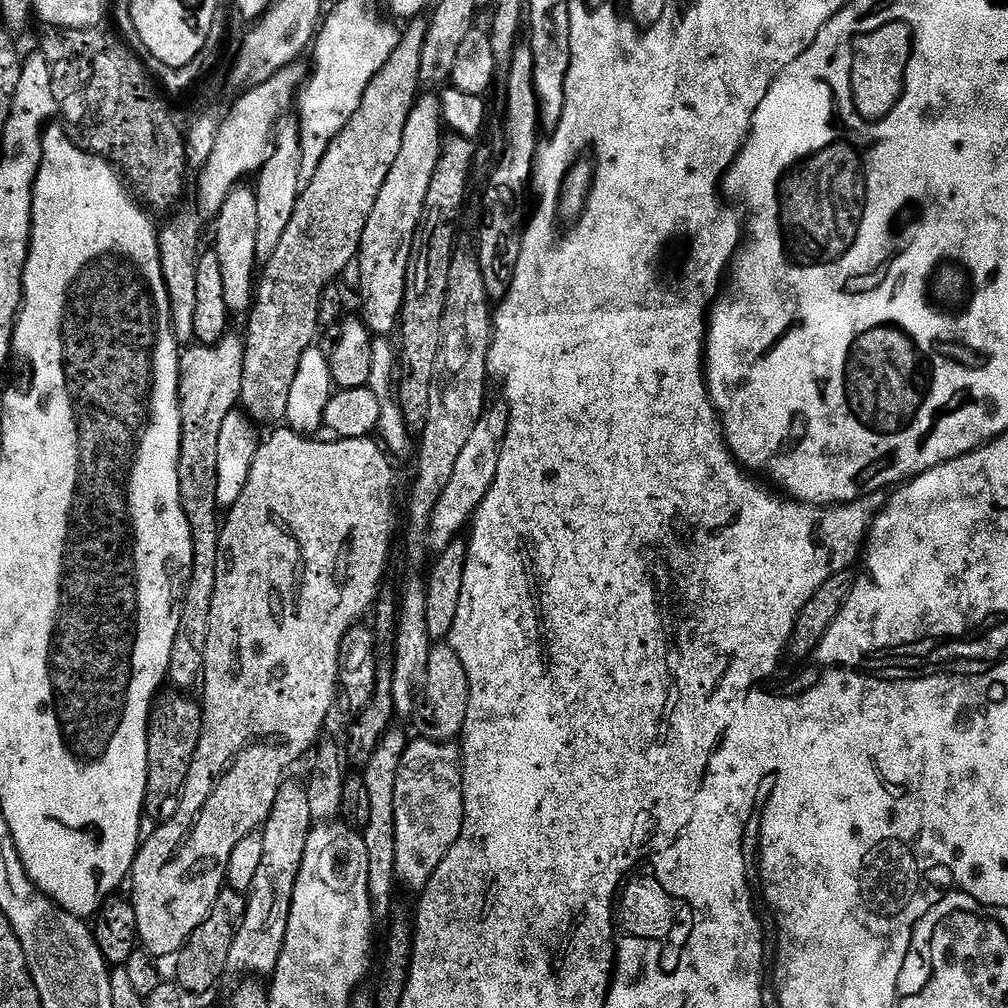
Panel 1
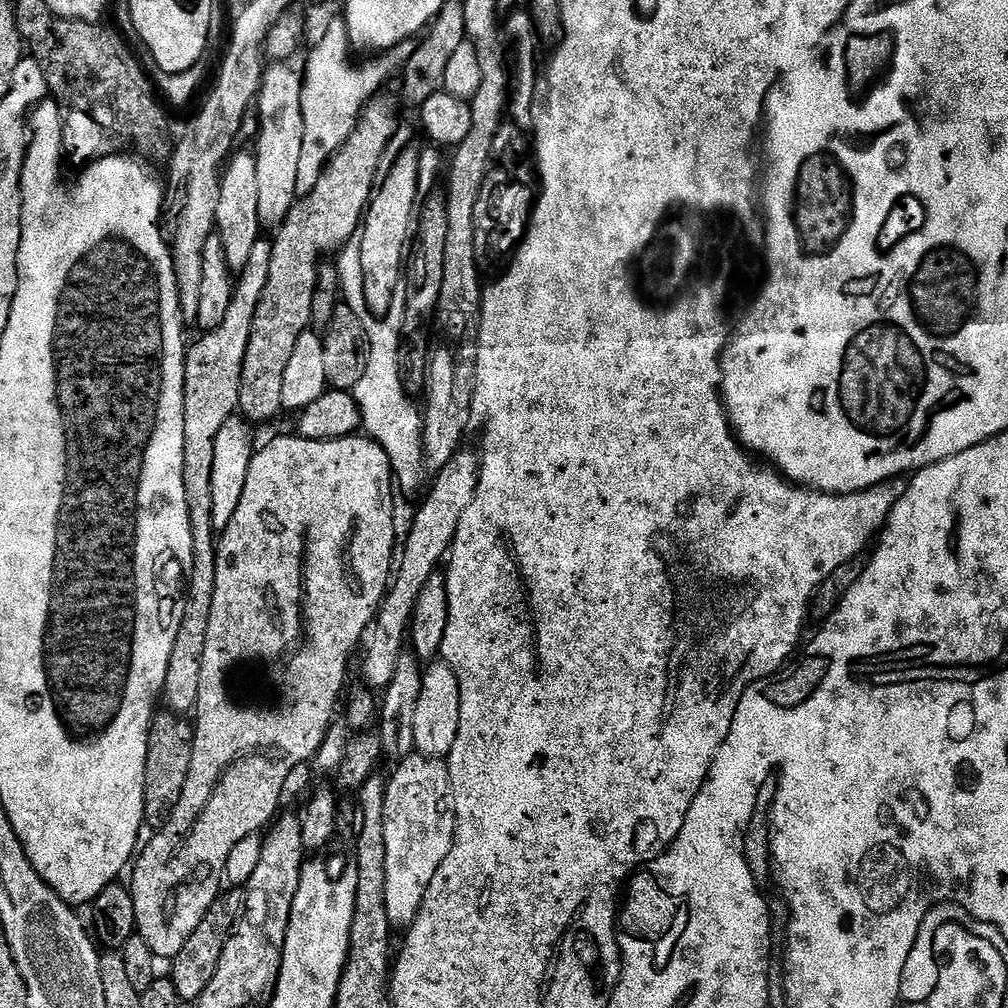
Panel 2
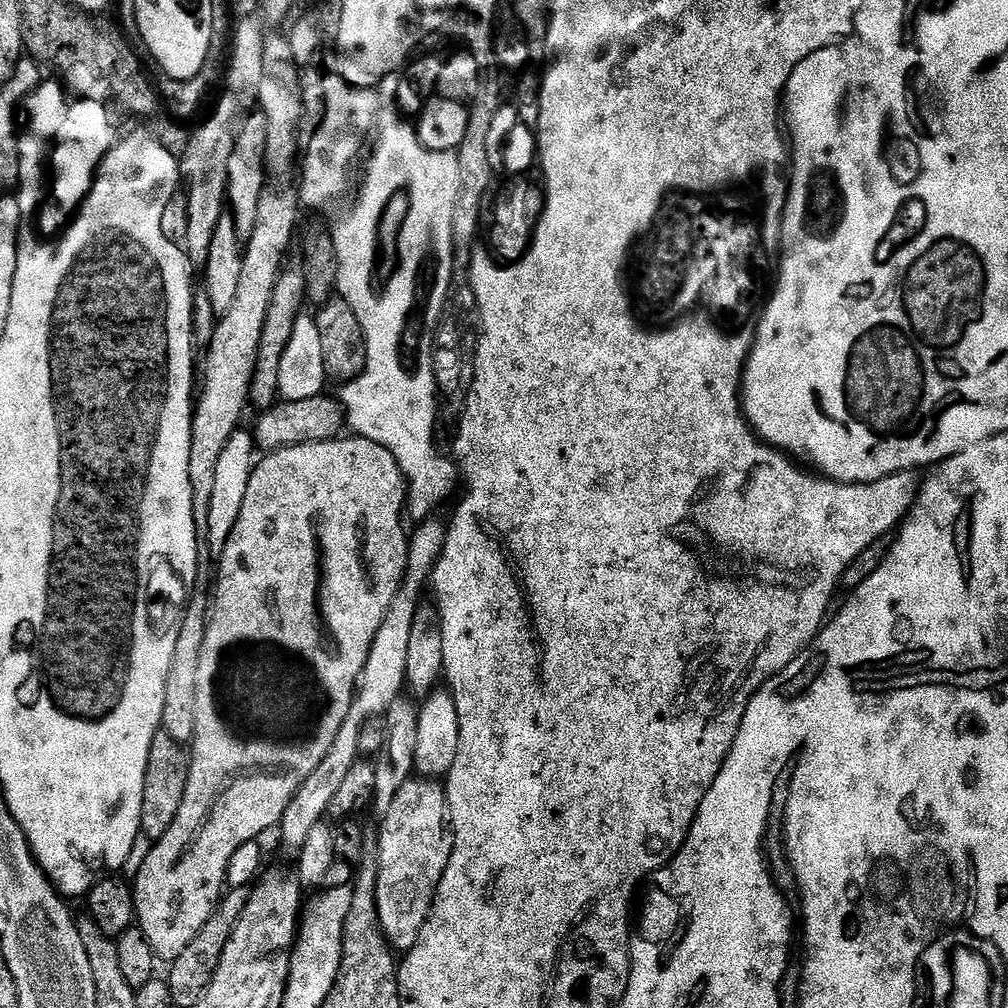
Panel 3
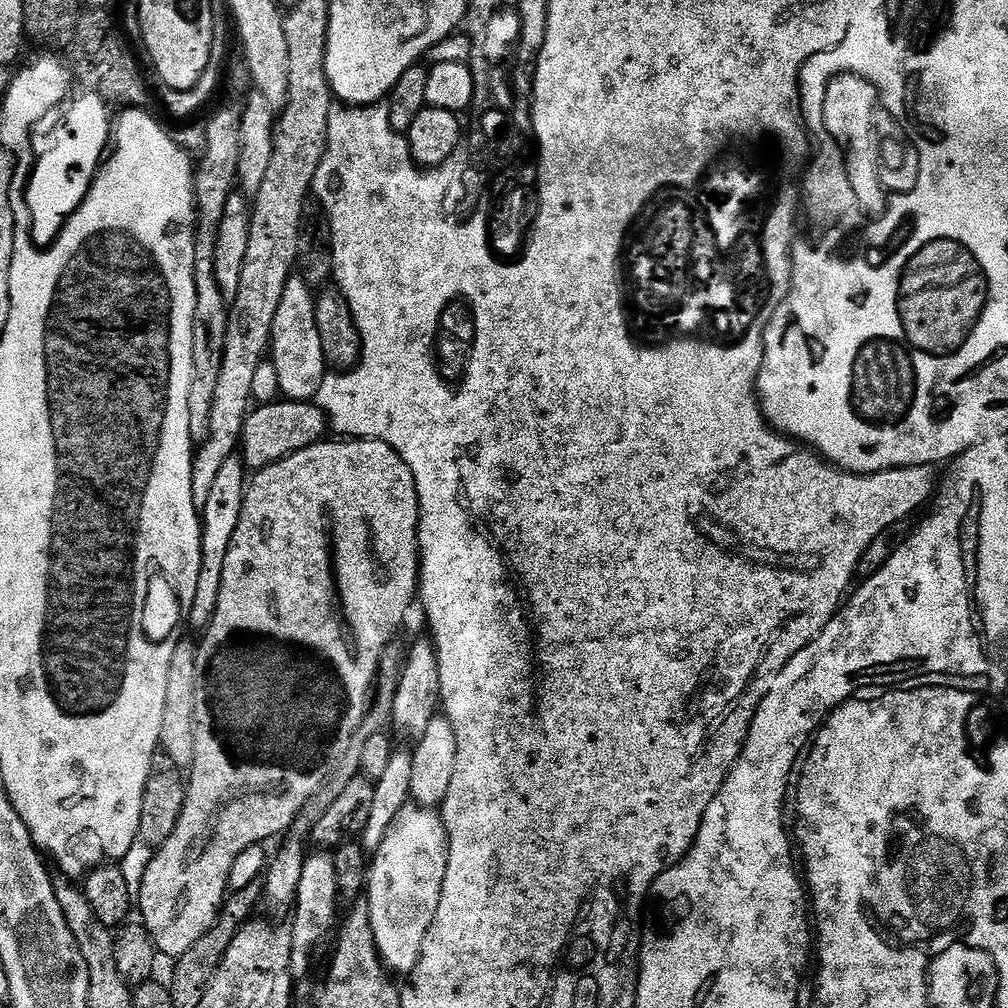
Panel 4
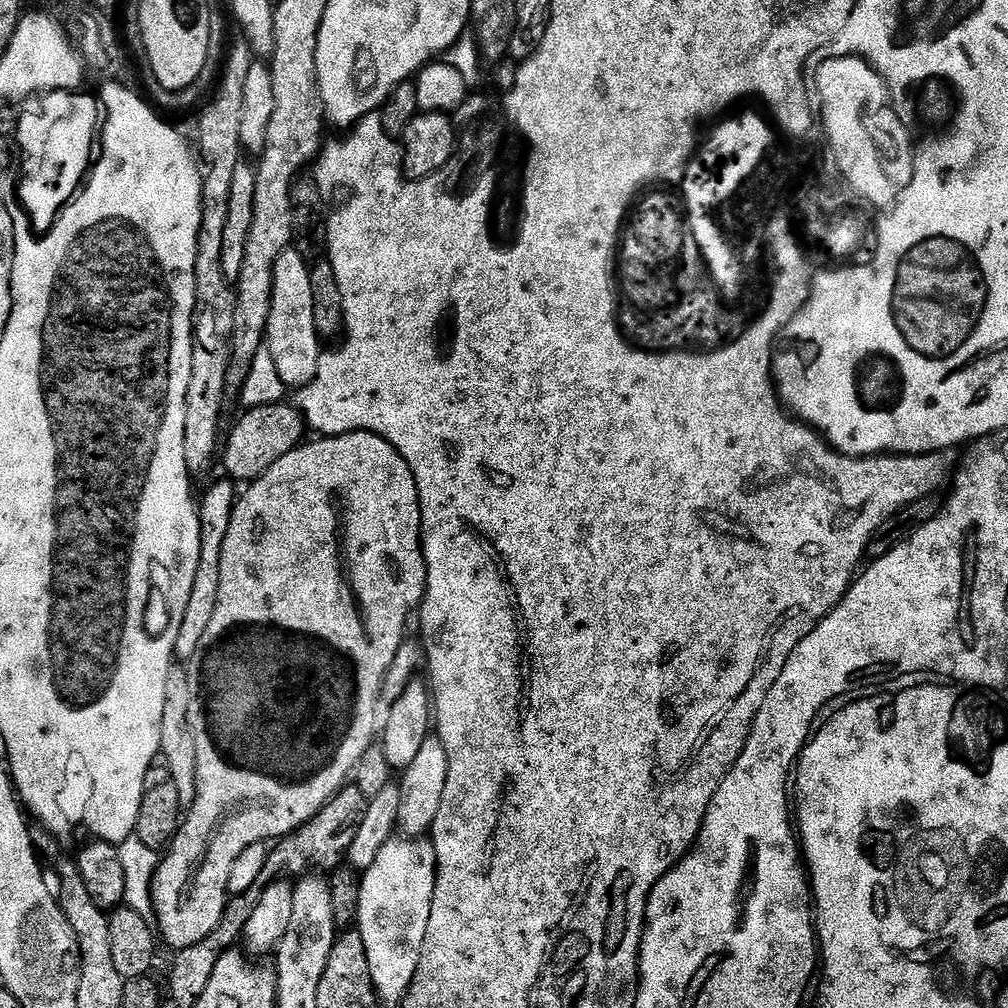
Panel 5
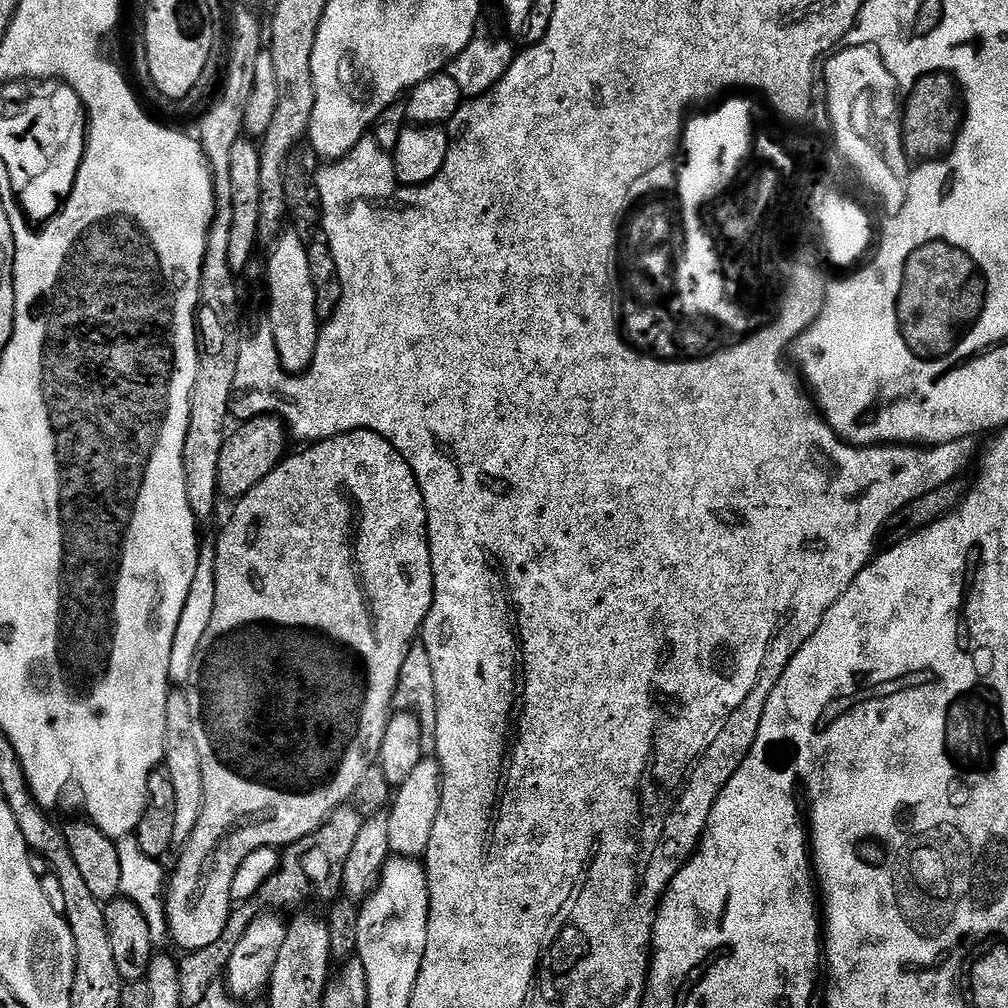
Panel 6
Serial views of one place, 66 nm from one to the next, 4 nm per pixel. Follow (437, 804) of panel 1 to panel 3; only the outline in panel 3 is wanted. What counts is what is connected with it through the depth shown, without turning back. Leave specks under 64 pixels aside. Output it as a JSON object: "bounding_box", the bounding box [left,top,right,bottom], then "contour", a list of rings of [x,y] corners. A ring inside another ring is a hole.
{"bounding_box":[376,778,452,952],"contour":[[[413,778],[398,790],[394,802],[390,802],[390,810],[382,813],[380,824],[380,852],[377,860],[380,863],[379,878],[376,883],[378,898],[379,922],[384,936],[395,951],[407,952],[412,949],[417,936],[425,924],[432,909],[433,898],[440,885],[442,874],[449,865],[452,853],[452,830],[448,815],[448,793],[443,783],[432,778]]]}

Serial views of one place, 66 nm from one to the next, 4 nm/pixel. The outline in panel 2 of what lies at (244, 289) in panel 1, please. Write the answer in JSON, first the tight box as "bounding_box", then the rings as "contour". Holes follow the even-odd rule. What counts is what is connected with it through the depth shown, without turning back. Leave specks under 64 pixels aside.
{"bounding_box":[215,151,262,270],"contour":[[[237,151],[227,161],[220,177],[221,198],[218,202],[215,231],[226,250],[226,262],[232,269],[241,270],[250,259],[254,246],[262,239],[262,225],[258,218],[258,162],[255,151]]]}

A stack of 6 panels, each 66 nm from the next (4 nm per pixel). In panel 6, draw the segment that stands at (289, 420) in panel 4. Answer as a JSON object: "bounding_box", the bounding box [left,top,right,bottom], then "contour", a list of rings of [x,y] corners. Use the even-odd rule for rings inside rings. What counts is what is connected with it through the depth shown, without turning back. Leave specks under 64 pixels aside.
{"bounding_box":[217,416,286,502],"contour":[[[255,416],[239,425],[237,432],[229,431],[224,438],[222,454],[218,454],[217,486],[219,495],[235,502],[250,491],[266,474],[273,472],[284,459],[286,429],[276,416]]]}

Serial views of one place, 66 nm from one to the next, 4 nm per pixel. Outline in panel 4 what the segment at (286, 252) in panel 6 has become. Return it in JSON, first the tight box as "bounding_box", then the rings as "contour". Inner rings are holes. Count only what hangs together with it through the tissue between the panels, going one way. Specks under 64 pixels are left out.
{"bounding_box":[270,274,326,401],"contour":[[[299,274],[289,276],[282,290],[278,314],[274,314],[270,362],[276,371],[276,387],[289,400],[311,401],[326,375],[322,338],[318,338],[314,292]]]}

